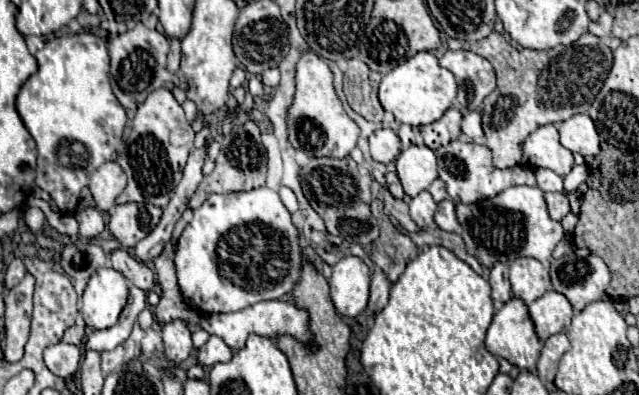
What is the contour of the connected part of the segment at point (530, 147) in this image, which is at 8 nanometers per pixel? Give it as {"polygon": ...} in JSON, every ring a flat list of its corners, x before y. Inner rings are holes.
{"polygon":[[544,125,538,127,534,133,530,133,528,139,524,141,520,165,530,169,544,167,564,177,574,167,574,157,566,147,560,145,556,127]]}

